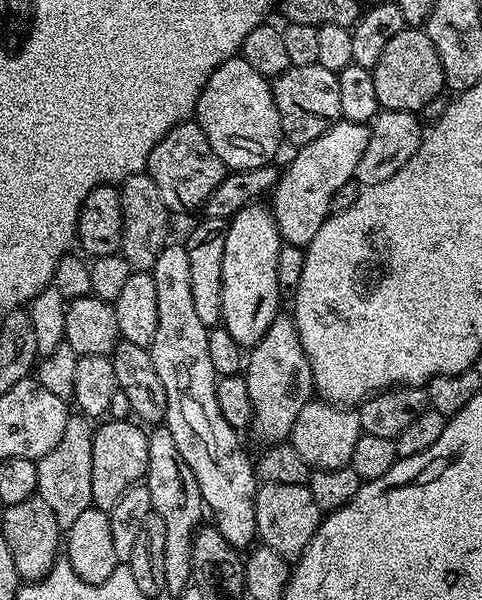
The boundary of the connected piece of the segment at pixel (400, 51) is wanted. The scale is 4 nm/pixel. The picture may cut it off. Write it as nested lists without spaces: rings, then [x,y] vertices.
[[[404,27],[400,34],[388,41],[380,54],[380,62],[373,68],[376,82],[376,98],[382,110],[404,110],[421,113],[433,100],[439,99],[446,88],[444,66],[440,66],[440,54],[432,46],[432,38],[422,28]]]

